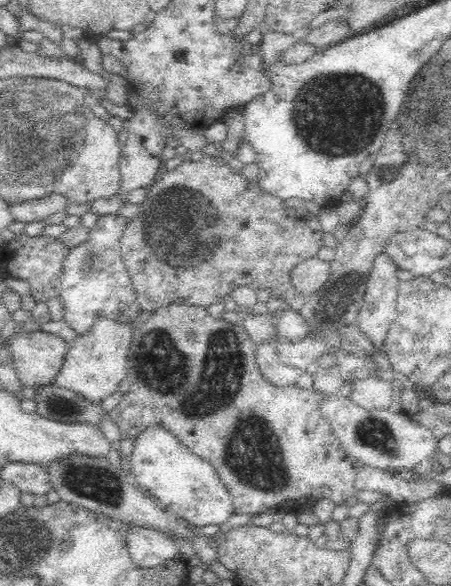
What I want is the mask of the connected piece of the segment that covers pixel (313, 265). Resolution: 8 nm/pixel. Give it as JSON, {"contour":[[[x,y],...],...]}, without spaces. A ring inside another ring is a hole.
{"contour":[[[319,256],[304,259],[291,271],[291,283],[299,293],[306,298],[315,293],[328,280],[330,263]]]}

